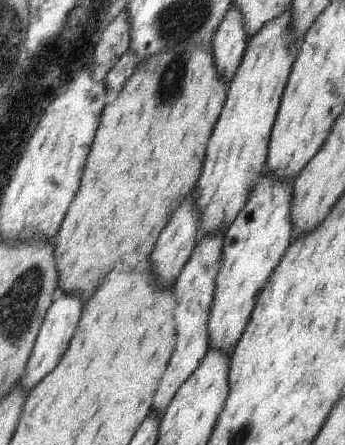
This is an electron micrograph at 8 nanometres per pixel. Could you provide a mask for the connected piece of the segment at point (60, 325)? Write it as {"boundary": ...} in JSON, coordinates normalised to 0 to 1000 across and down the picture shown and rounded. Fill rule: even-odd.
{"boundary":[[[165,647],[154,663],[154,679],[136,694],[119,737],[107,748],[107,760],[90,800],[75,818],[70,843],[55,854],[55,867],[70,876],[101,872],[136,845],[136,836],[159,831],[159,818],[171,818],[171,809],[188,796],[194,773],[200,773],[200,764],[206,764],[206,755],[212,755],[212,746],[223,737],[235,697],[241,697],[241,688],[235,688],[229,670],[217,670],[217,665],[206,665],[206,661],[194,661],[188,654]]]}

